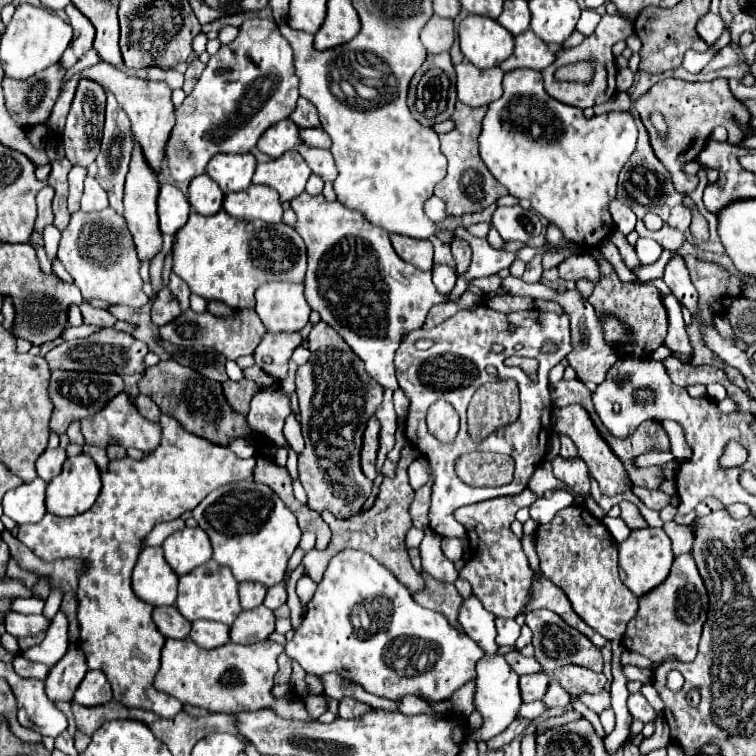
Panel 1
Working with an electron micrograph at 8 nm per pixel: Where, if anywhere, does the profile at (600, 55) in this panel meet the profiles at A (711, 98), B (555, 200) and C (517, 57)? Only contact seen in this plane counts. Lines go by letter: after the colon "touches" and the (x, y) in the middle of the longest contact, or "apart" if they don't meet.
A: apart
B: touches (553, 97)
C: touches (553, 61)

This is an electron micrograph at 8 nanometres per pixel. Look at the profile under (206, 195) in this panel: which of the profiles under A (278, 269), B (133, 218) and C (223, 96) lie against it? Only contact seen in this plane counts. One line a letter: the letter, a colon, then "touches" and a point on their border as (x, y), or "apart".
A: touches (206, 215)
B: apart
C: touches (197, 175)

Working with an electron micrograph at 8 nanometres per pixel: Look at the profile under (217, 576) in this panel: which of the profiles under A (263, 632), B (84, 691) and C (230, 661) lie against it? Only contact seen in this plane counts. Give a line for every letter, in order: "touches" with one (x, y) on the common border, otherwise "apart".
A: touches (236, 618)
B: apart
C: apart

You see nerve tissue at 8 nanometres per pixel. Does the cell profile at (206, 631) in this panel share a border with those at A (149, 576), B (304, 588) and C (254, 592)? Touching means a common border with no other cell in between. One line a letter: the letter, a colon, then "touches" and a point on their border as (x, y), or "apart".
A: apart
B: apart
C: apart

